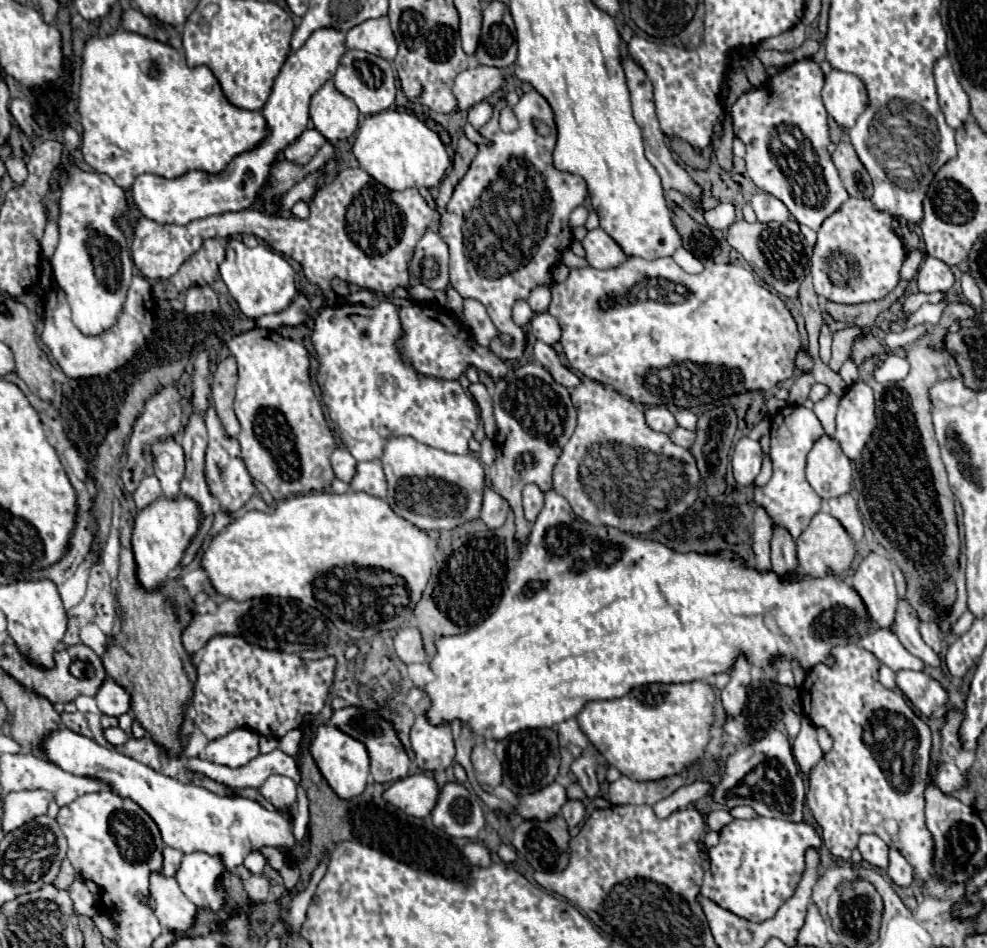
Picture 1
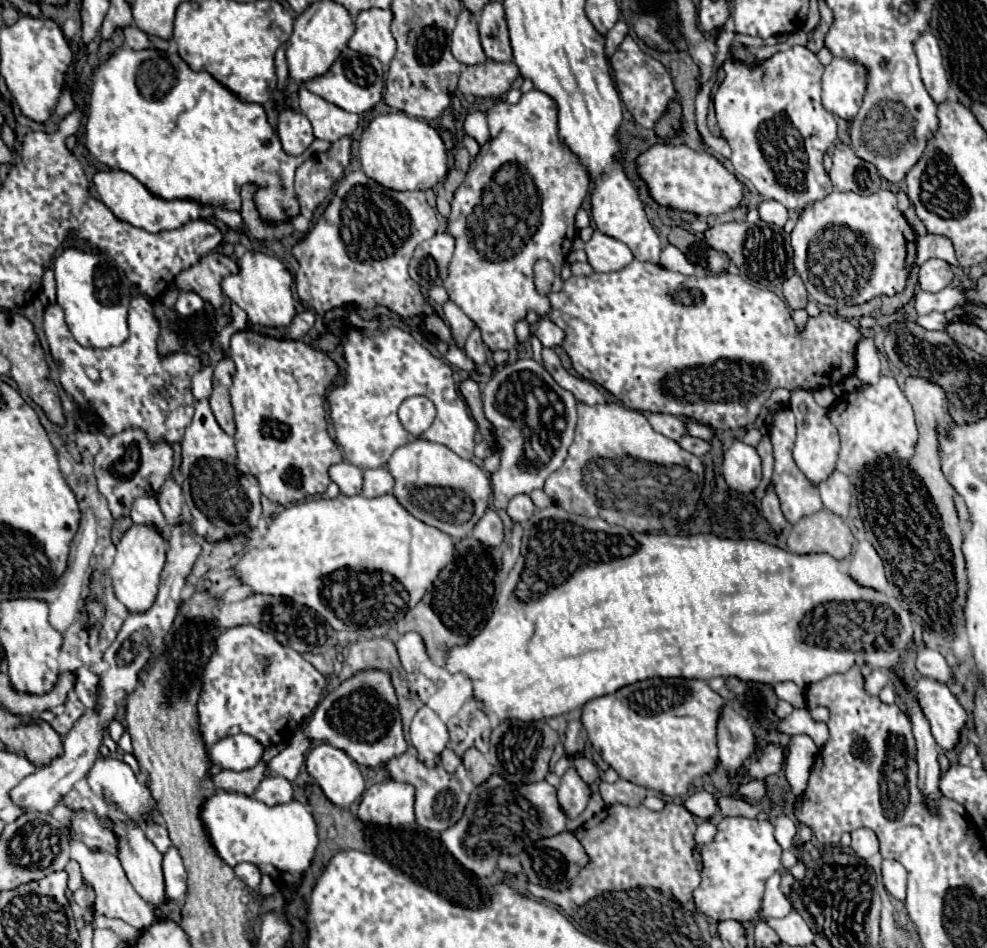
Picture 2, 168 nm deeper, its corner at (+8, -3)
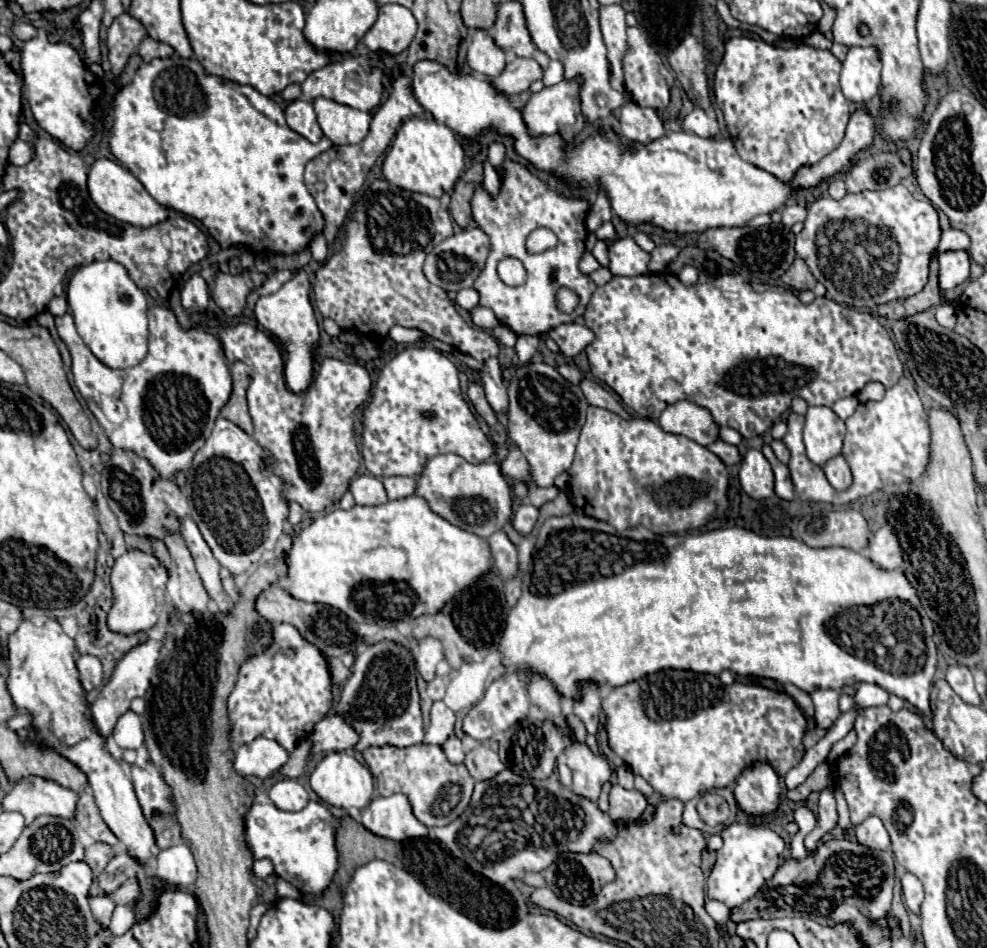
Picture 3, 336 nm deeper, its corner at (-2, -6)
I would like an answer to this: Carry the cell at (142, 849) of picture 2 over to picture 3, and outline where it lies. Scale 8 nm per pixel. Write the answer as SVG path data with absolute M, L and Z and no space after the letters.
M24 620L18 630L14 634L10 634L8 640L8 692L12 696L12 702L18 710L26 710L32 716L32 728L36 730L38 742L40 746L48 746L52 750L56 750L60 756L64 756L66 760L70 760L74 766L78 766L90 780L90 786L94 790L94 798L96 798L96 806L104 818L104 822L108 824L108 828L128 846L128 852L138 858L142 864L146 864L152 856L152 846L156 846L154 840L154 832L148 826L148 822L144 820L144 814L140 810L138 798L134 794L132 782L126 776L122 762L116 760L108 748L106 748L106 738L96 730L92 716L90 716L90 704L86 702L86 694L84 688L80 684L78 678L78 668L74 662L74 640L70 636L64 634L62 626L56 620L48 620L42 626L36 626L28 620Z

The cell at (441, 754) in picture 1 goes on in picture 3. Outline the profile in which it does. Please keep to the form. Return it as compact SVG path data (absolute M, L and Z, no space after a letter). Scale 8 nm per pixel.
M434 702L430 712L430 728L428 728L428 740L442 744L452 732L454 732L454 712L444 702Z

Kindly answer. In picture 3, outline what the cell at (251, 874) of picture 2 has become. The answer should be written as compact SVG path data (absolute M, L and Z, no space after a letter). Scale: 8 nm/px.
M262 858L262 860L256 860L254 862L254 874L258 876L258 878L268 878L268 876L272 876L274 874L274 866L272 866L272 862L268 862L268 858Z

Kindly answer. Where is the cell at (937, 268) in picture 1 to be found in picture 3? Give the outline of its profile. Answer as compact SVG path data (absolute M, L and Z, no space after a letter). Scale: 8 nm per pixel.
M948 250L948 254L938 254L940 260L940 288L952 290L970 276L970 256L966 250Z

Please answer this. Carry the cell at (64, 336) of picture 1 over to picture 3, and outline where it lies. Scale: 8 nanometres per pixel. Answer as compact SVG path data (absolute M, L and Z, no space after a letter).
M152 306L148 310L150 320L150 350L144 362L132 368L124 370L112 370L104 366L82 342L82 338L76 332L74 320L70 314L64 314L56 318L56 328L62 338L62 342L68 346L72 356L72 374L78 392L86 400L92 414L98 418L100 426L104 428L106 436L110 438L114 448L120 450L132 450L134 454L140 454L148 462L152 462L152 468L160 474L160 478L174 478L178 472L186 472L192 466L192 458L200 446L204 446L208 434L214 428L214 422L218 418L218 412L228 402L232 392L232 376L228 370L228 362L222 352L222 344L216 336L200 330L200 328L188 328L184 330L174 312L164 306Z

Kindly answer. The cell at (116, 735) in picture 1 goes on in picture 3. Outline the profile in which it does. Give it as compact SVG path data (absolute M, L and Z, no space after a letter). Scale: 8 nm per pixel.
M128 710L124 716L120 716L114 730L112 730L112 738L120 748L138 750L144 744L144 732L142 732L140 716L134 714L132 710Z

